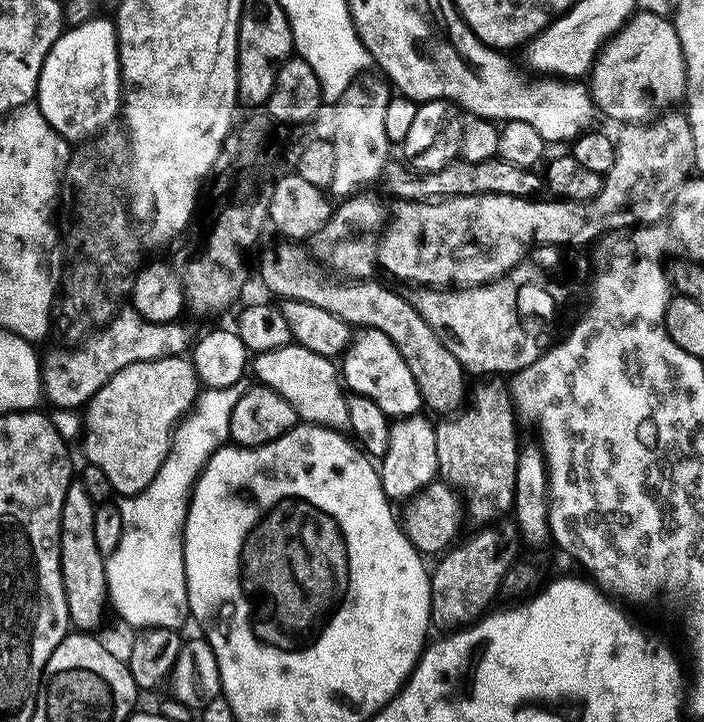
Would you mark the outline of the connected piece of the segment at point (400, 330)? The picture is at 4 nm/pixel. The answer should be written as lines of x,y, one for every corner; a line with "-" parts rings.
280,243
284,244
268,248
260,256
260,280
276,298
310,302
310,306
322,306
322,310
330,310
330,314
342,318
349,326
382,330
382,334
394,342
398,354
402,354
410,374
414,374
423,407
429,408
429,413
441,412
441,417
448,418
465,407
470,392
466,369
458,362
458,358
454,358
454,354
450,354
450,350
446,350
438,334
430,330
407,295
399,296
394,289
384,284
375,284
372,278
359,282
340,282
344,284
320,280
319,268
308,260
306,253
291,248
296,247
291,243

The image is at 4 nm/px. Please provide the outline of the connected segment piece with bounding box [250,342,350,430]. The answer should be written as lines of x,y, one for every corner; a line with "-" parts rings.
293,342
282,346
278,350
255,353
250,368
251,371
256,371
256,376
260,379
257,381
263,387
273,388
278,394
282,394
282,398
286,398
286,402
290,402
290,406
294,406
297,417
301,421
310,424
321,424
324,428
344,430
350,424
348,419
348,396
338,379
337,365
335,368
332,364
335,363
331,359
324,357
322,354
314,354
314,350
306,350
306,346

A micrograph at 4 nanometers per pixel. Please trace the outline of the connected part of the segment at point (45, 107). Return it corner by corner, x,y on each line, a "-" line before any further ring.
93,18
71,25
44,59
35,99
42,114
54,130
69,142
83,142
107,129
122,108
120,46
116,43
116,26
111,19

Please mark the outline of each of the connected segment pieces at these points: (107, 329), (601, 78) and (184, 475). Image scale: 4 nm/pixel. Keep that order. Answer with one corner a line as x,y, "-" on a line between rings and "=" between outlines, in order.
124,306
93,336
88,336
77,348
52,348
43,353
40,362
40,382
43,395
60,408
87,405
92,396
110,377
126,366
159,356
178,356
185,350
179,323
150,324
137,314
135,308
=
637,10
619,28
616,35
605,43
596,54
590,69
590,91
593,105
604,108
608,116
619,122
644,122
655,117
661,110
673,107
675,100
683,101
686,96
688,70
684,66
684,51
676,33
675,23
668,16
=
243,379
230,387
201,391
191,410
173,429
171,446
150,486
143,488
137,496
125,496
119,501
122,538
118,550
106,557
104,566
108,598
117,614
126,623
137,624
137,629
179,629
190,615
184,569
184,523
192,489
208,465
209,457
227,441
230,414
249,387
249,381

